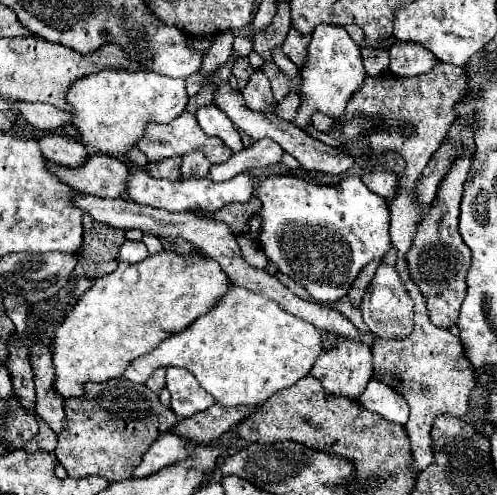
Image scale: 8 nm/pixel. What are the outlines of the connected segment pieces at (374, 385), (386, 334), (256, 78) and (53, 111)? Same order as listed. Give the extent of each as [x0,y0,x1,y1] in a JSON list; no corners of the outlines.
[[359,378,409,425],[361,264,413,340],[243,72,277,112],[13,102,71,130]]

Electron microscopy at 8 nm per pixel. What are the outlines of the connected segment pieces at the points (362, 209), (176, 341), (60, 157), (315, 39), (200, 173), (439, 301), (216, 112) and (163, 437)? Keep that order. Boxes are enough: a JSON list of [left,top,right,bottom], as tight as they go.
[[259,176,391,306],[125,286,323,406],[39,134,89,168],[291,24,367,128],[181,152,211,178],[407,120,475,328],[197,104,245,152],[135,432,187,476]]

